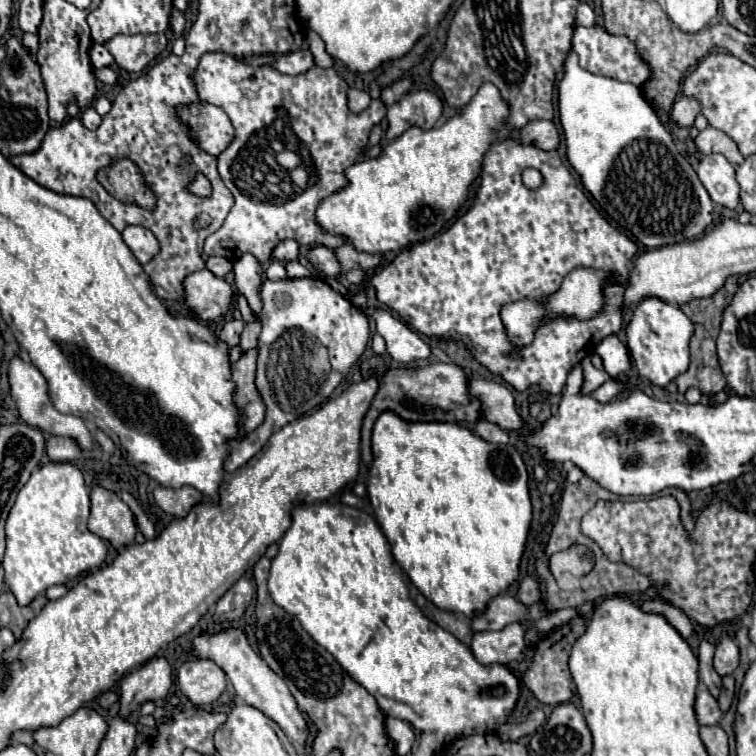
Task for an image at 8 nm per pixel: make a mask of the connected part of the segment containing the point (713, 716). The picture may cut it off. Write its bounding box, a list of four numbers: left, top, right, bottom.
[694,689,722,725]

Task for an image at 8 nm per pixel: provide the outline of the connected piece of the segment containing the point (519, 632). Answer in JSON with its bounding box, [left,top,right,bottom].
[472,623,524,663]

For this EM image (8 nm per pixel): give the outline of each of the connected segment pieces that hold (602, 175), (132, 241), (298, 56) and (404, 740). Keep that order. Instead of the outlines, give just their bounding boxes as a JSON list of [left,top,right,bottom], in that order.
[[558,51,714,249],[122,225,160,265],[270,49,314,75],[386,717,416,755]]

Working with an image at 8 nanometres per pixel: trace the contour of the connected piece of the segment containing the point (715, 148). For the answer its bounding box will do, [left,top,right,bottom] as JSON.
[694,127,744,165]

